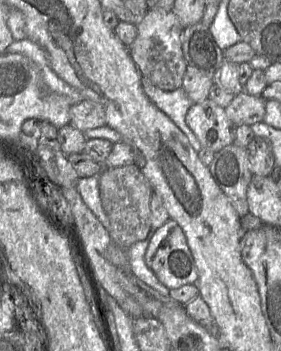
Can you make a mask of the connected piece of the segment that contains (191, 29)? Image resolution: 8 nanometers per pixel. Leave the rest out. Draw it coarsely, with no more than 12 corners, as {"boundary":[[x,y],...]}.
{"boundary":[[185,27],[187,66],[214,80],[225,58],[209,27]]}

